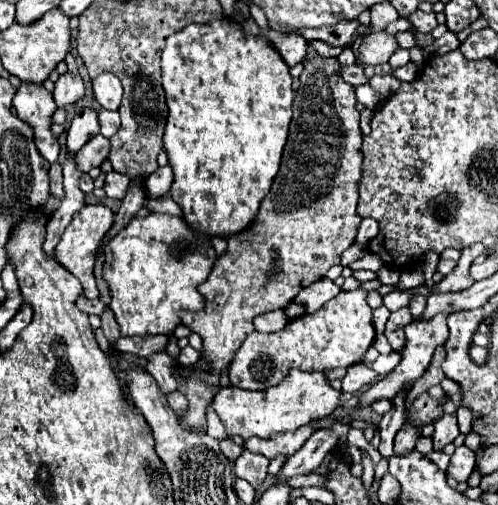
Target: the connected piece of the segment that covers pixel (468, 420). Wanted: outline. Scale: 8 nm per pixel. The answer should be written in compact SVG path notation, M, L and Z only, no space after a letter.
M460 407L458 413L458 427L460 427L460 433L468 433L468 429L472 427L472 413L466 409L466 407Z

